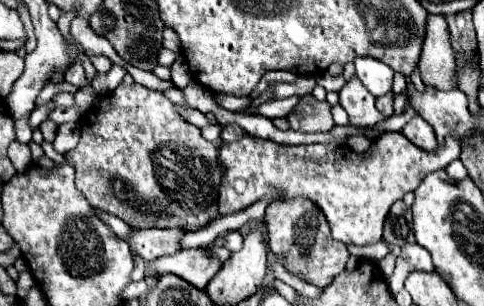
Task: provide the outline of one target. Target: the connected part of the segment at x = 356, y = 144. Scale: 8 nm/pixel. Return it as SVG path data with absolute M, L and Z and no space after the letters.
M352 136L350 137L347 142L347 146L354 150L356 153L363 153L371 146L372 141L365 136Z

